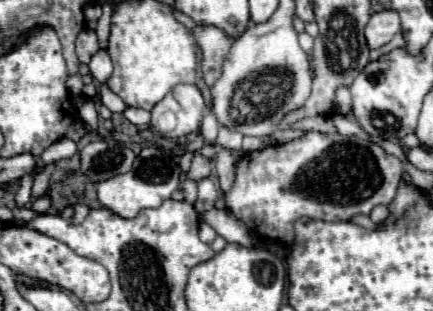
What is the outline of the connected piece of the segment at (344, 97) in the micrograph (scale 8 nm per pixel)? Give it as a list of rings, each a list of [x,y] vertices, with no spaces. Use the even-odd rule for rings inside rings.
[[[340,88],[338,90],[338,94],[336,94],[336,104],[338,104],[338,110],[342,112],[342,114],[346,114],[346,112],[350,112],[350,92],[348,92],[348,88]]]

